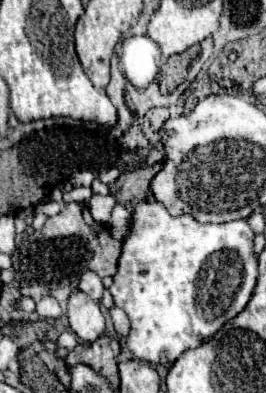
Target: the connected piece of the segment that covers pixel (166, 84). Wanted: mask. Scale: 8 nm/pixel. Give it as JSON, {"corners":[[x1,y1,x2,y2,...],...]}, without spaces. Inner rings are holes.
{"corners":[[192,46,190,50,168,58,168,62,160,68,160,78,158,78,162,94,170,94,178,84,184,82,188,74,188,66,196,54,198,54,198,46]]}

